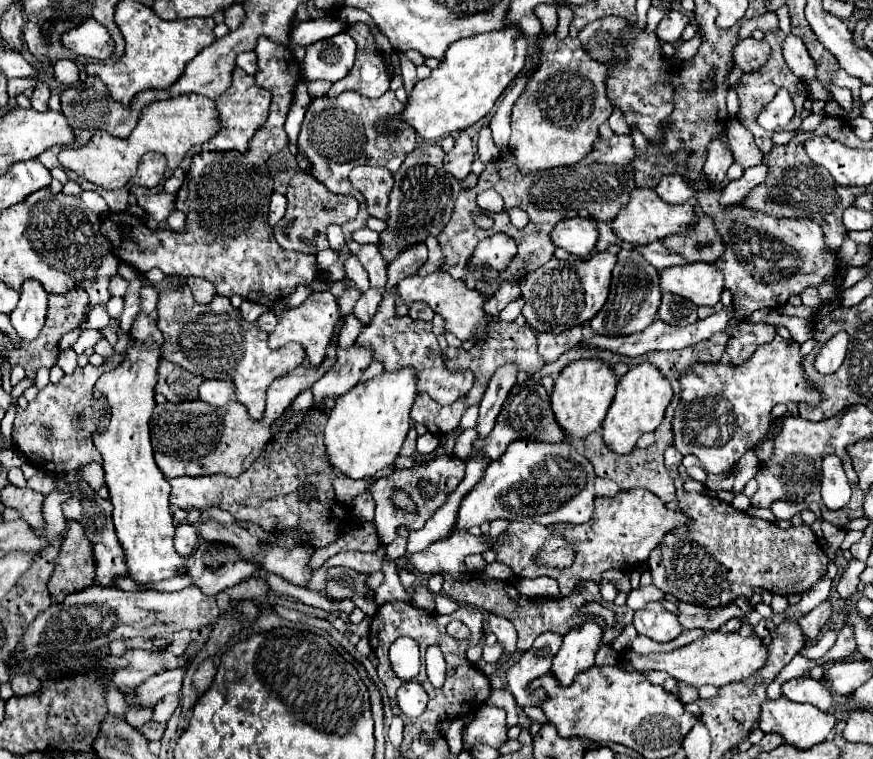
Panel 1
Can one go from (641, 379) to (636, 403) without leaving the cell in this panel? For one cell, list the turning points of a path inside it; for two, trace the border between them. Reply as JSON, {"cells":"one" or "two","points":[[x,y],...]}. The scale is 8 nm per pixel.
{"cells":"one","points":[[641,391]]}

